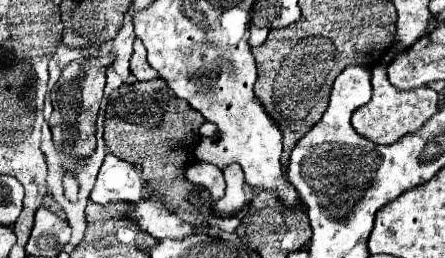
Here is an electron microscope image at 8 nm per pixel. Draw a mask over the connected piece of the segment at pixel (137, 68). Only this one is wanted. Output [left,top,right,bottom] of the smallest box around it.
[130,38,158,80]

